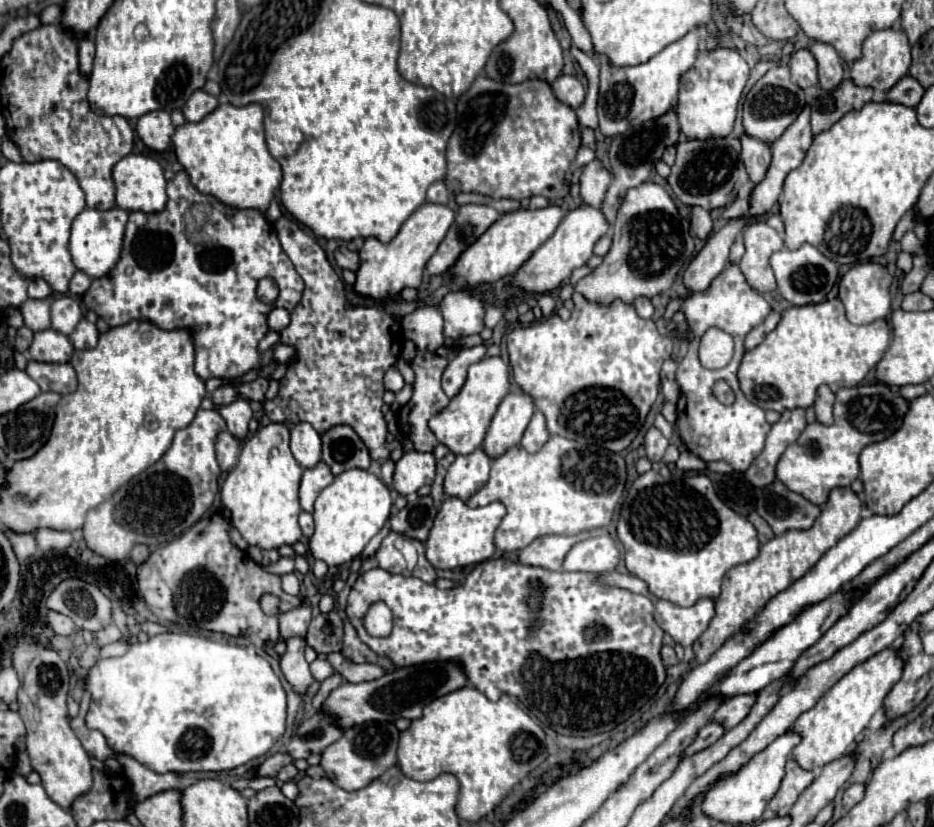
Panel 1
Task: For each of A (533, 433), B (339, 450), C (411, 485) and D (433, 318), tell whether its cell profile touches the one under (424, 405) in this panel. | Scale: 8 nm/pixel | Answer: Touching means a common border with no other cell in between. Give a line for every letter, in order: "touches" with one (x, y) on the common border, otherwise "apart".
A: apart
B: apart
C: touches (420, 451)
D: touches (430, 351)

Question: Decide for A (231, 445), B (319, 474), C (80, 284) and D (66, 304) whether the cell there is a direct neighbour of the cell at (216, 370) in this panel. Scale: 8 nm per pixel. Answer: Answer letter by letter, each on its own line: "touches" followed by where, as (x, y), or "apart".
A: apart
B: apart
C: touches (87, 288)
D: touches (81, 303)

